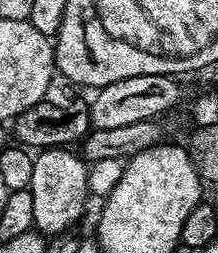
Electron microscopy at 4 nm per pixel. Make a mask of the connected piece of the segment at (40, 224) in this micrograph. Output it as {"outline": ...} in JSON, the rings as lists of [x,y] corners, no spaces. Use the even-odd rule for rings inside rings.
{"outline":[[[68,147],[42,148],[33,156],[33,169],[28,184],[35,205],[33,228],[52,237],[72,229],[85,212],[85,195],[89,192],[90,165],[76,151]]]}

